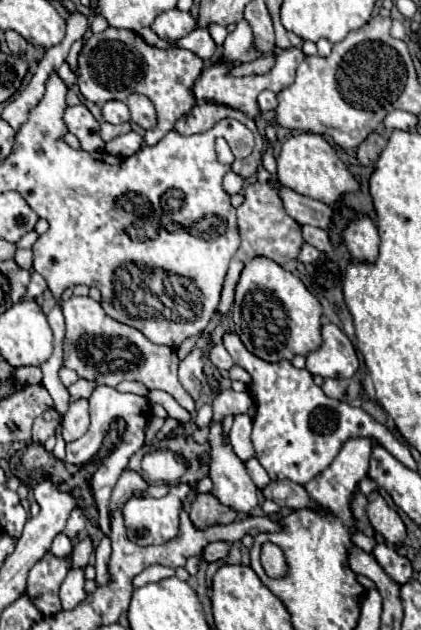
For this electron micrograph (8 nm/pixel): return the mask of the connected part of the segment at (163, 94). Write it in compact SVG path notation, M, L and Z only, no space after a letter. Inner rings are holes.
M108 26L100 34L90 34L84 52L78 54L78 88L84 100L90 102L108 102L108 100L126 100L132 92L140 92L152 100L158 112L156 132L144 134L144 146L158 144L172 128L174 120L194 108L196 100L192 94L194 80L202 72L202 58L190 50L168 48L160 50L148 46L140 34L132 30Z

